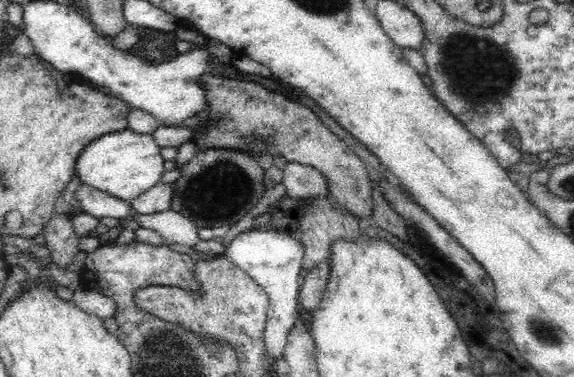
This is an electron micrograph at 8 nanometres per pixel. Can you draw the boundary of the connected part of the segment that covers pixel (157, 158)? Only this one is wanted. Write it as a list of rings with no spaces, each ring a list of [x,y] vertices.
[[[126,128],[101,135],[92,143],[88,143],[80,151],[72,172],[81,184],[130,203],[132,199],[159,183],[160,177],[165,173],[164,162],[152,134],[137,134]]]

